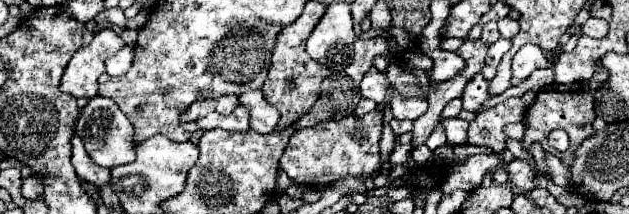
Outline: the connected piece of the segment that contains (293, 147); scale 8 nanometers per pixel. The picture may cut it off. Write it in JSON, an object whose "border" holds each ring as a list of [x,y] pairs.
{"border":[[[371,111],[363,117],[349,115],[341,121],[323,121],[315,127],[299,129],[291,135],[281,157],[281,169],[297,185],[329,185],[343,177],[371,177],[381,167],[381,139],[383,113]]]}

